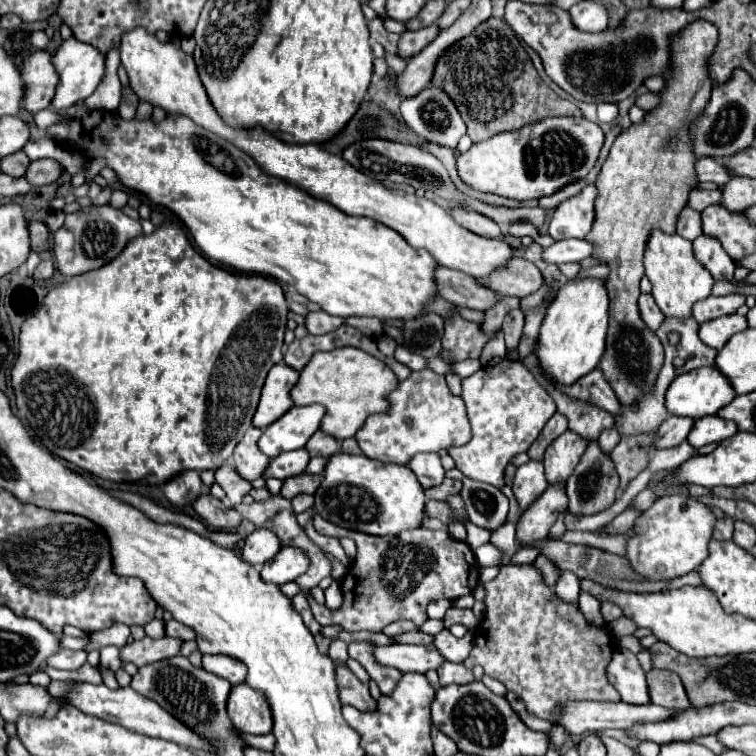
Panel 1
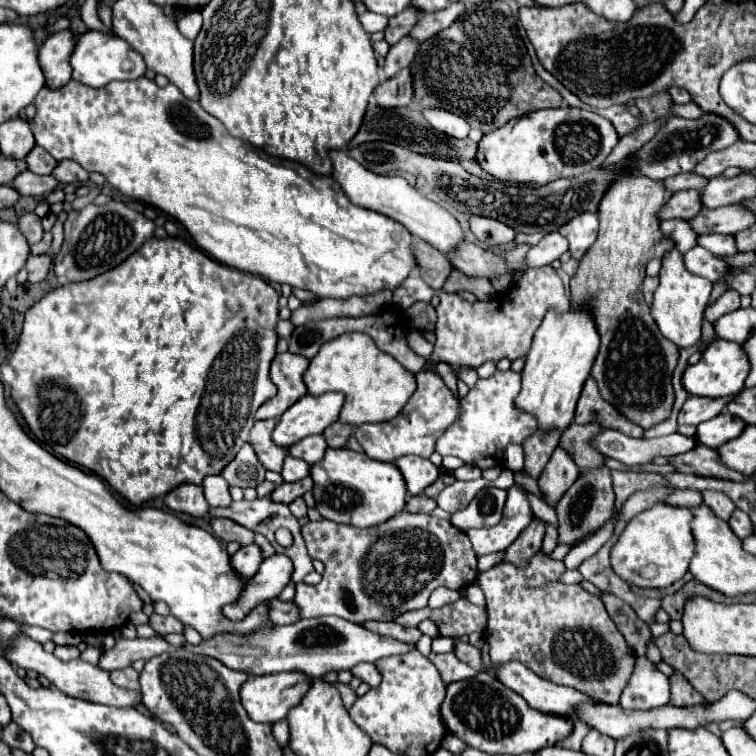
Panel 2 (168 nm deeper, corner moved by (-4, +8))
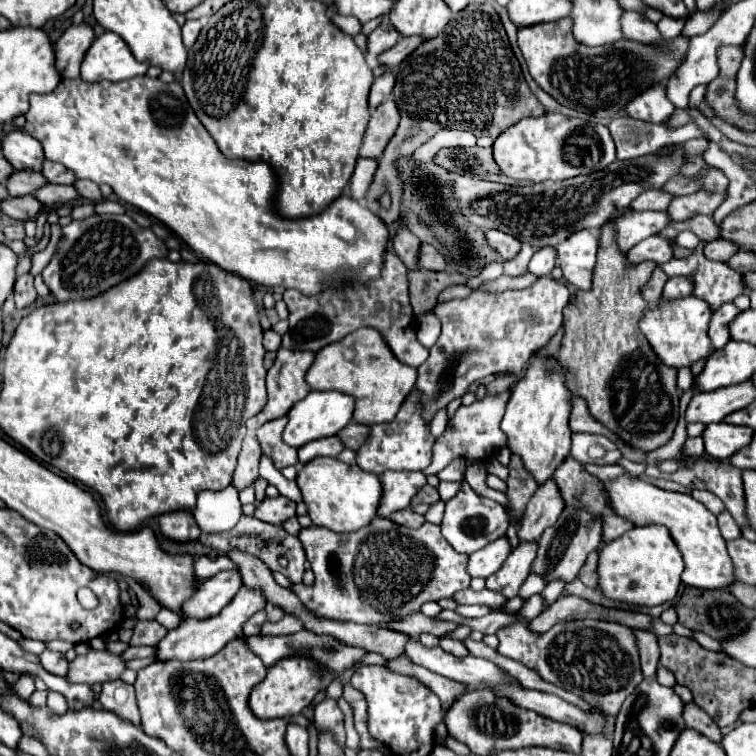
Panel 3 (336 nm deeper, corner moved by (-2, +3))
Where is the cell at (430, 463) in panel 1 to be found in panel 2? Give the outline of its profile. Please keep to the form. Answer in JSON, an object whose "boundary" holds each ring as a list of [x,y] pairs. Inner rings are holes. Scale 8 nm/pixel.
{"boundary":[[[415,455],[399,457],[395,465],[407,483],[407,495],[423,493],[423,489],[439,477],[439,469],[429,459],[421,459]]]}

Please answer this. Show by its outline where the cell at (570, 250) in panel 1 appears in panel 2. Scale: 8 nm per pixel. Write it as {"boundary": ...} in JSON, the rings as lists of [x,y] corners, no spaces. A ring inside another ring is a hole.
{"boundary":[[[547,233],[527,253],[527,267],[545,267],[557,261],[567,251],[567,239],[561,233]]]}

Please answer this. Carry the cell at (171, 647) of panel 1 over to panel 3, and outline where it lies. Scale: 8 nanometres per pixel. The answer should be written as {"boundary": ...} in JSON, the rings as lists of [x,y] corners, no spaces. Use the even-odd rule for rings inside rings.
{"boundary":[[[91,650],[85,656],[77,656],[69,664],[67,678],[71,682],[85,682],[85,684],[103,684],[107,680],[117,680],[119,674],[125,670],[125,660],[121,654],[111,654],[109,650],[97,652]]]}

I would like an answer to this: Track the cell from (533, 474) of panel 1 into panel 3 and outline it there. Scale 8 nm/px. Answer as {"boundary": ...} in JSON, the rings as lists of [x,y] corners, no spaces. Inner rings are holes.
{"boundary":[[[501,536],[501,538],[497,538],[497,542],[489,542],[489,546],[483,546],[481,550],[477,550],[469,556],[467,572],[471,576],[489,578],[495,570],[501,568],[501,564],[505,562],[505,558],[509,554],[511,554],[511,544],[509,544],[507,536]]]}

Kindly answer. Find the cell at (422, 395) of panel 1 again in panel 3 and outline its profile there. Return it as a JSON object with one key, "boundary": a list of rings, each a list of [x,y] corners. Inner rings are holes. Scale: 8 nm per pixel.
{"boundary":[[[413,390],[405,398],[393,422],[371,426],[365,446],[357,450],[357,464],[365,472],[375,472],[375,474],[383,474],[385,470],[425,470],[431,464],[433,444],[435,444],[435,436],[431,434],[429,426],[421,422],[421,394]]]}

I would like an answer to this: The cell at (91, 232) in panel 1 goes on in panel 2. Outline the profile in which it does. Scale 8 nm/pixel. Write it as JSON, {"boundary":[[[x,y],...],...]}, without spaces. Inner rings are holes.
{"boundary":[[[121,201],[105,205],[87,205],[81,211],[71,211],[65,221],[65,241],[53,261],[53,271],[61,285],[89,281],[131,257],[139,247],[153,237],[155,223],[145,215],[129,209]]]}

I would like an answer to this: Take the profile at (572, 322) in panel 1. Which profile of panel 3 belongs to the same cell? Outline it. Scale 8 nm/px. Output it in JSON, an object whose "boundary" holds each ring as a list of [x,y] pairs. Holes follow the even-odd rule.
{"boundary":[[[533,354],[531,366],[527,368],[525,376],[515,384],[513,396],[507,404],[501,430],[509,438],[509,450],[513,454],[519,454],[525,468],[531,472],[531,476],[543,484],[547,478],[553,476],[555,468],[569,456],[571,448],[571,430],[569,430],[569,414],[571,414],[571,394],[565,386],[565,370],[559,366],[553,366],[549,374],[545,374],[545,362],[549,358],[555,360],[555,356],[543,356]]]}

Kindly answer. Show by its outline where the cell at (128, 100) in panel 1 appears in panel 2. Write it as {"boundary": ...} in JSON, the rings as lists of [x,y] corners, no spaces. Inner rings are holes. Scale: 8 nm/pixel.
{"boundary":[[[89,31],[77,39],[75,51],[71,55],[71,67],[73,67],[73,79],[89,87],[103,87],[115,79],[119,81],[139,79],[145,75],[147,69],[143,57],[127,41],[123,41],[113,33],[109,35],[103,31]]]}

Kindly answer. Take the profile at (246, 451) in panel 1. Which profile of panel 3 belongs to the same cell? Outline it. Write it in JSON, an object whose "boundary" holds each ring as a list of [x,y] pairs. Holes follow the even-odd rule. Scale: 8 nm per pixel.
{"boundary":[[[277,418],[277,420],[271,420],[267,424],[263,424],[259,430],[257,430],[257,440],[261,444],[261,452],[265,456],[269,456],[275,464],[277,470],[283,470],[285,466],[291,466],[291,464],[297,464],[297,450],[293,450],[291,446],[287,446],[283,440],[281,440],[281,432],[287,424],[287,418]]]}

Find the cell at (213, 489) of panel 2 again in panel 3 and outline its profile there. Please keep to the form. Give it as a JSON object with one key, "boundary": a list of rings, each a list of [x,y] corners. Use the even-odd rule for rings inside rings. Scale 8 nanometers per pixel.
{"boundary":[[[227,486],[225,490],[203,490],[197,496],[197,506],[193,516],[203,532],[229,530],[241,518],[241,504],[237,498],[237,490]]]}

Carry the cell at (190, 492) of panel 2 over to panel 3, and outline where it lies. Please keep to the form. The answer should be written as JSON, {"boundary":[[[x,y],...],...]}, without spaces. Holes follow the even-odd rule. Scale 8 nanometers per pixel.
{"boundary":[[[173,510],[157,516],[159,528],[167,538],[173,540],[195,540],[201,534],[197,522],[193,522],[191,510]]]}

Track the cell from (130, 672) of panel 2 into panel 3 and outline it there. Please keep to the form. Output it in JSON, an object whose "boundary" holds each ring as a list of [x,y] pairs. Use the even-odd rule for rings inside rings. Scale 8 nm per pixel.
{"boundary":[[[113,680],[105,682],[99,694],[99,702],[103,704],[105,710],[115,712],[117,716],[131,720],[133,724],[139,726],[139,710],[135,702],[135,688],[133,684],[127,684],[123,680]]]}

